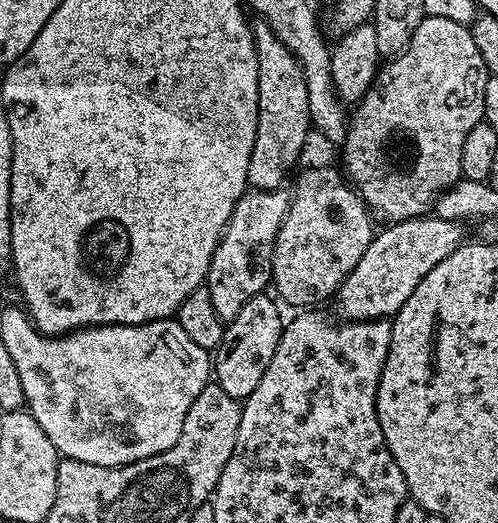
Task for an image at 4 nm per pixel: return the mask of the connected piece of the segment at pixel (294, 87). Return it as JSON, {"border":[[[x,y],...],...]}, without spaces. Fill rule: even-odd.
{"border":[[[260,24],[255,27],[256,55],[258,56],[258,132],[254,136],[254,152],[250,152],[248,186],[254,190],[277,190],[284,177],[293,173],[292,165],[300,158],[304,145],[308,142],[308,130],[312,126],[310,104],[306,92],[306,80],[299,60],[274,36],[269,26]]]}

